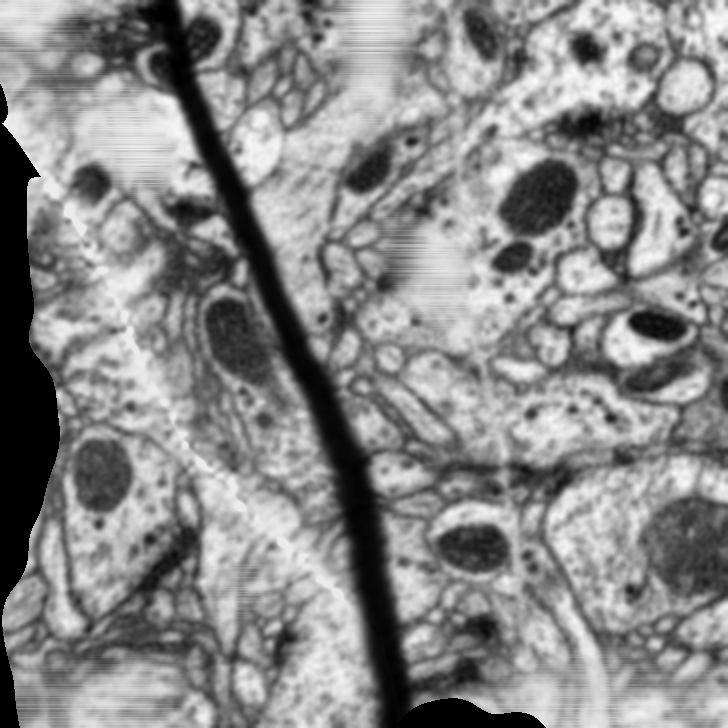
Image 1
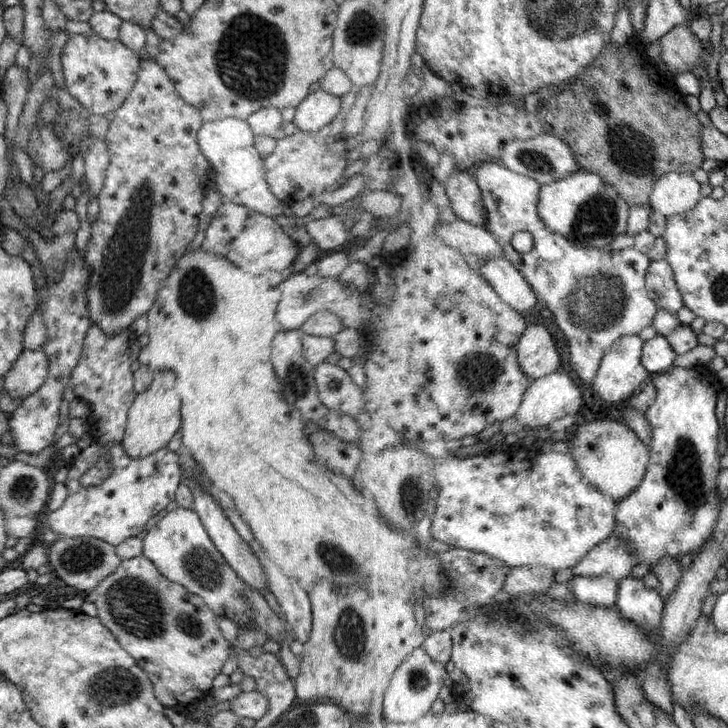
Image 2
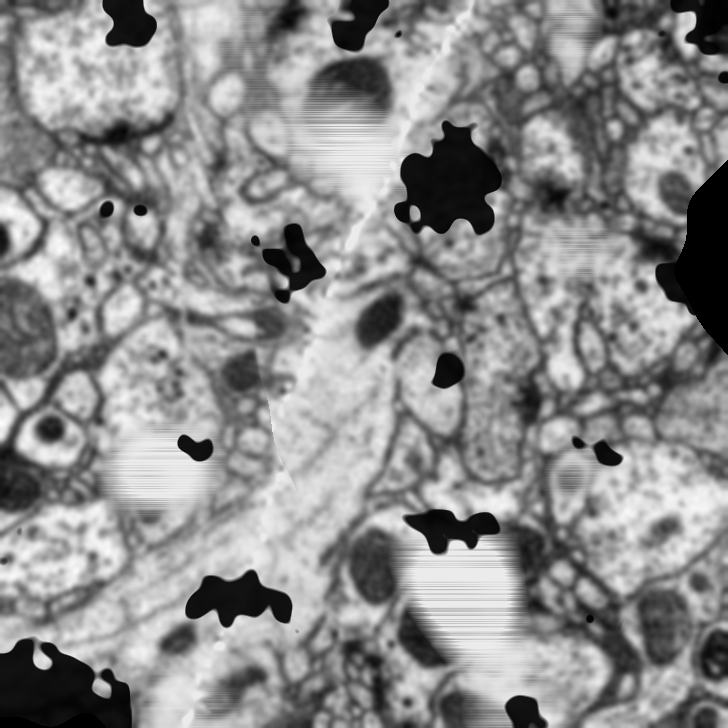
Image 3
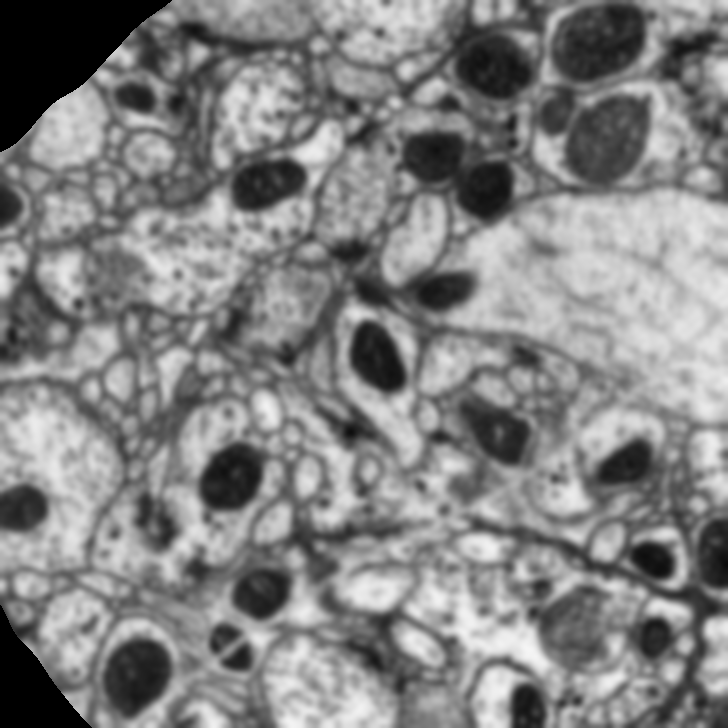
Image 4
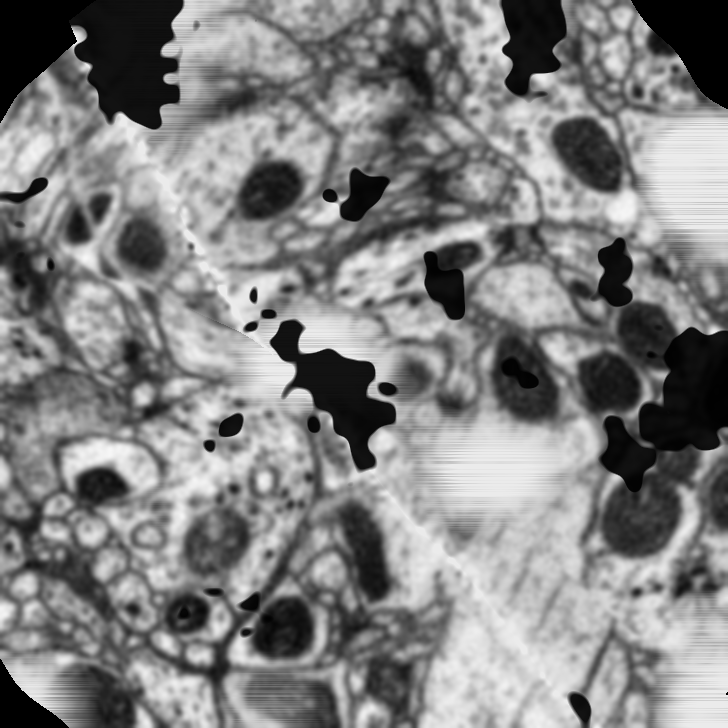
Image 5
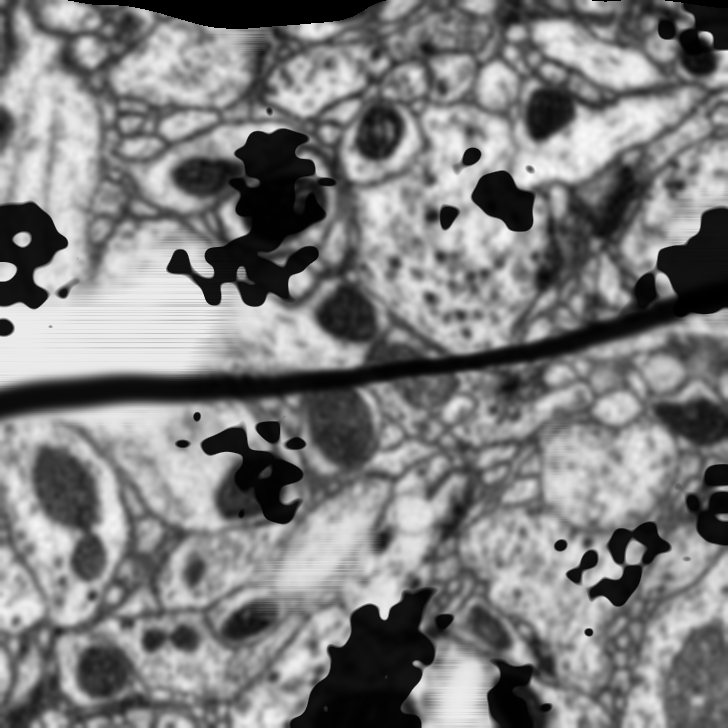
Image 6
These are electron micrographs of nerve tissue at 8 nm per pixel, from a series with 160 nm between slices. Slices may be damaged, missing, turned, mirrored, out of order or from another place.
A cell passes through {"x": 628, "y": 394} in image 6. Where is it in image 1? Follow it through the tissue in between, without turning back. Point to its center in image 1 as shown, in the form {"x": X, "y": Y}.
{"x": 393, "y": 474}

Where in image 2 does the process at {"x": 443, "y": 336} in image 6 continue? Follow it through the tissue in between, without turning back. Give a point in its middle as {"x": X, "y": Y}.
{"x": 598, "y": 295}

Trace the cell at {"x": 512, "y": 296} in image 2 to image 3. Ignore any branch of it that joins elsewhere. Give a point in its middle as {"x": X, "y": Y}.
{"x": 126, "y": 306}

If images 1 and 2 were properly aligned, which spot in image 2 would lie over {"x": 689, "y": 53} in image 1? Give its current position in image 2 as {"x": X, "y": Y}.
{"x": 625, "y": 502}

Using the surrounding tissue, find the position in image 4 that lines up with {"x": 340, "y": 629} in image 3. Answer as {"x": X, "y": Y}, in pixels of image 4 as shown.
{"x": 676, "y": 123}

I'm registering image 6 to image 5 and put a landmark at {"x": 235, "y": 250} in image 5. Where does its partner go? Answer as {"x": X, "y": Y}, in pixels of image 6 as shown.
{"x": 540, "y": 440}

